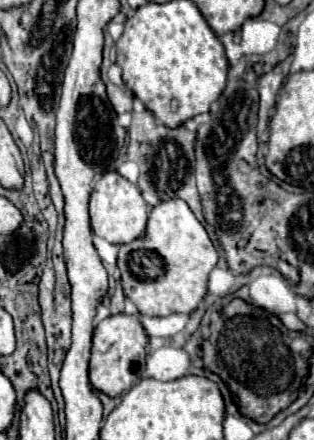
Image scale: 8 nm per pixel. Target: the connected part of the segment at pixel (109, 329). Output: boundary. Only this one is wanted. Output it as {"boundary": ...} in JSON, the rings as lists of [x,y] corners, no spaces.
{"boundary":[[[117,314],[99,322],[95,328],[89,362],[89,376],[93,388],[113,398],[127,392],[145,370],[145,348],[147,348],[147,334],[137,316]]]}

